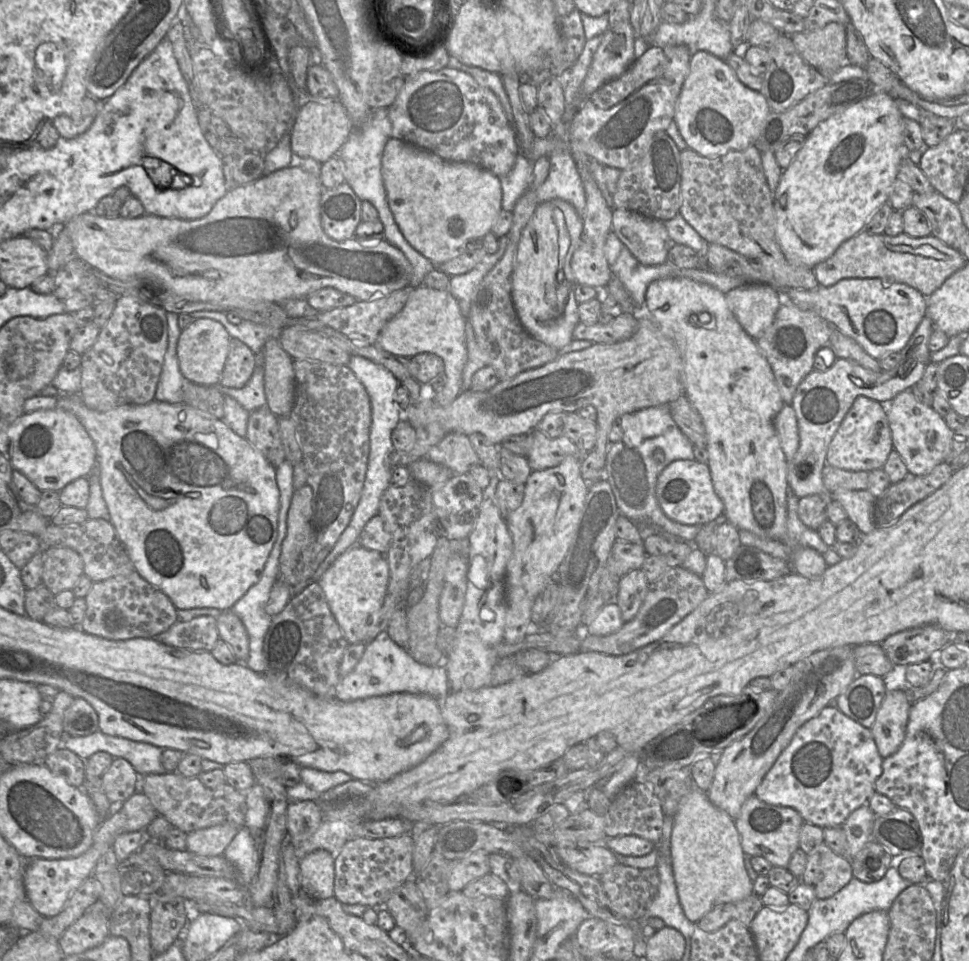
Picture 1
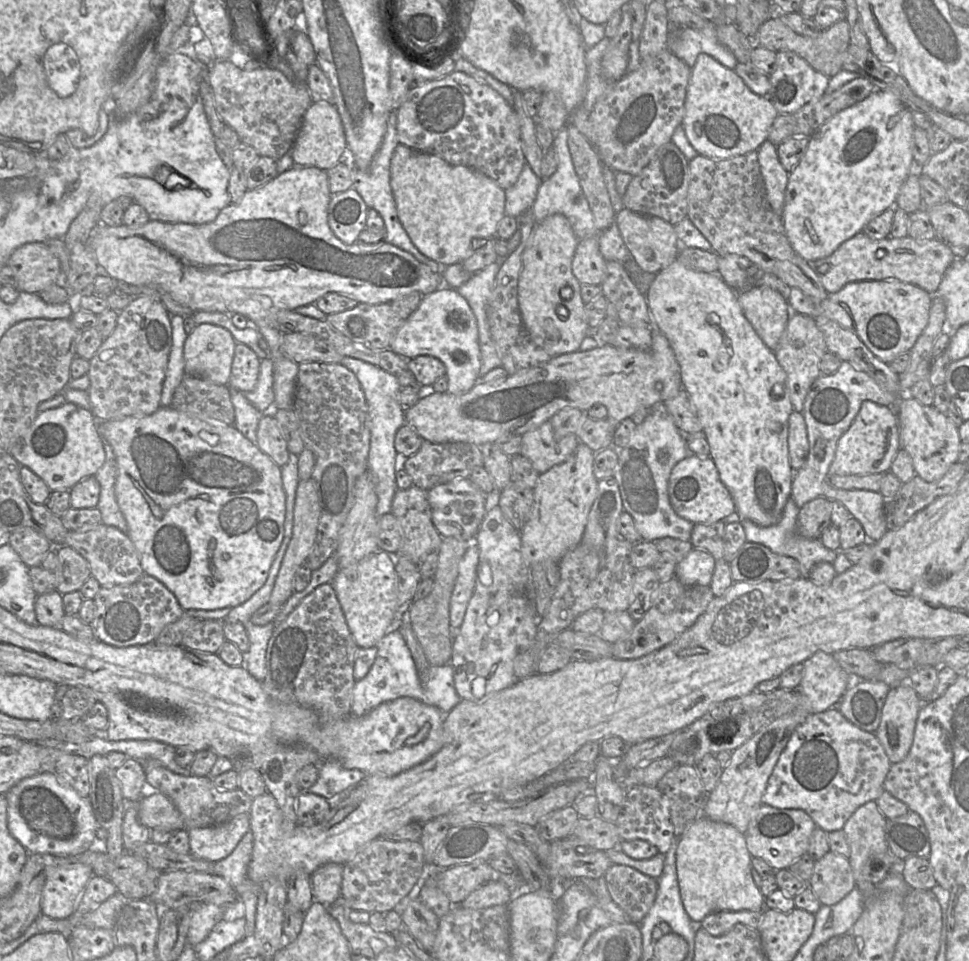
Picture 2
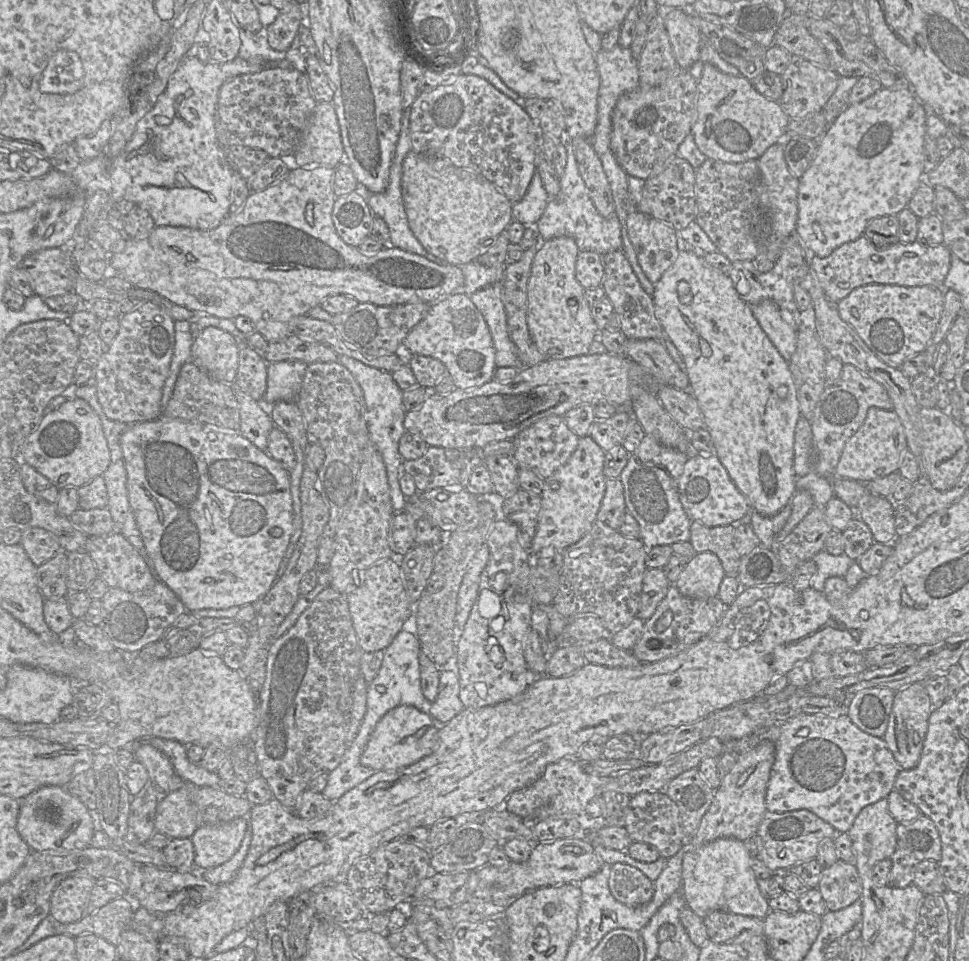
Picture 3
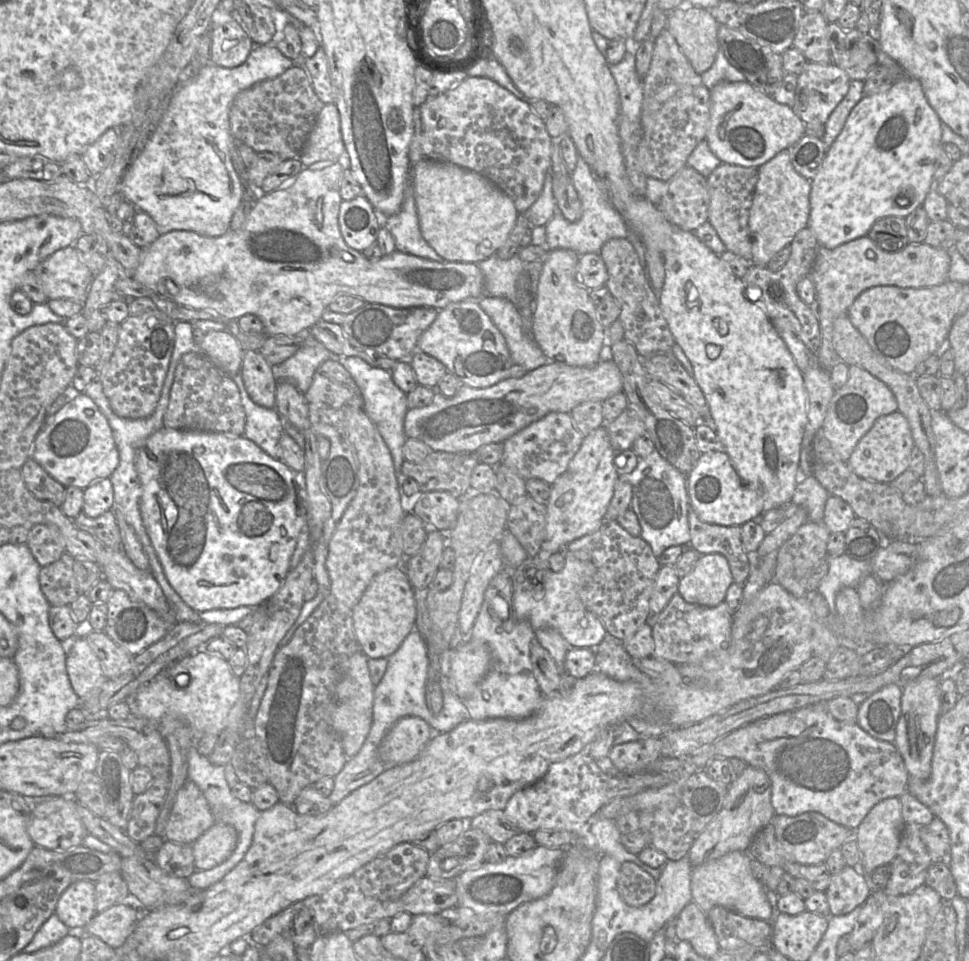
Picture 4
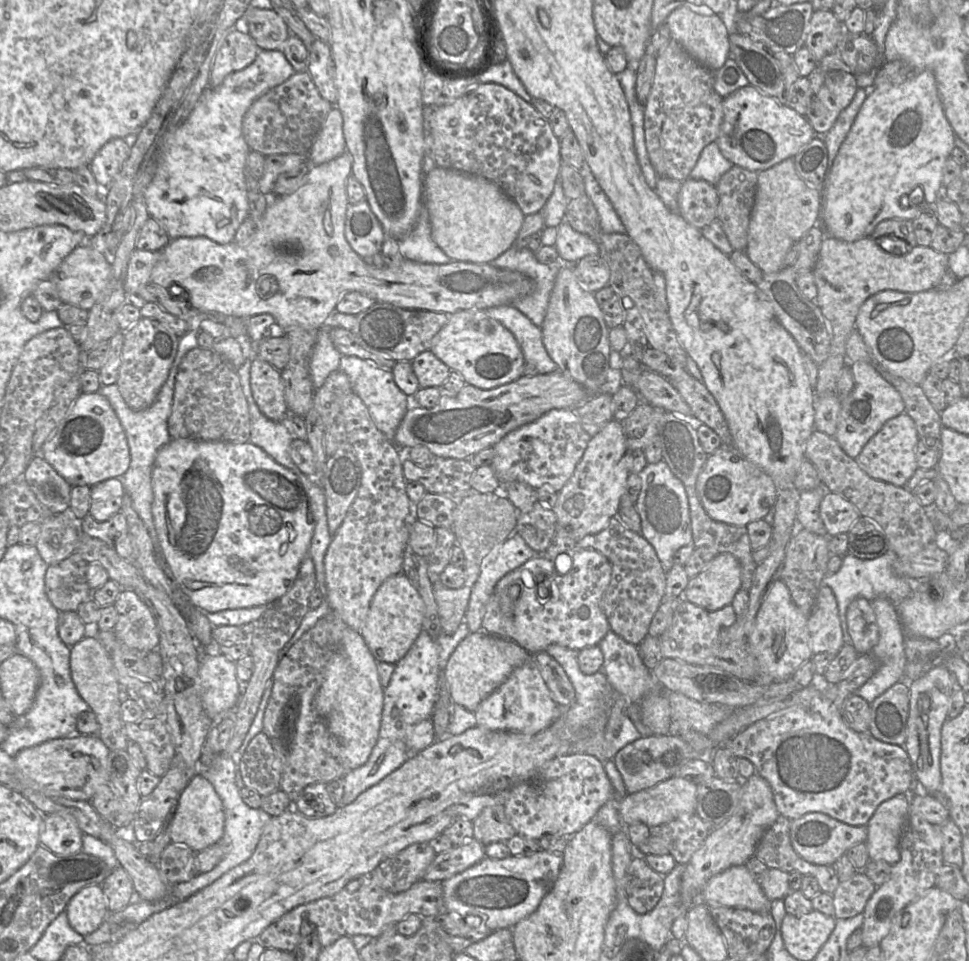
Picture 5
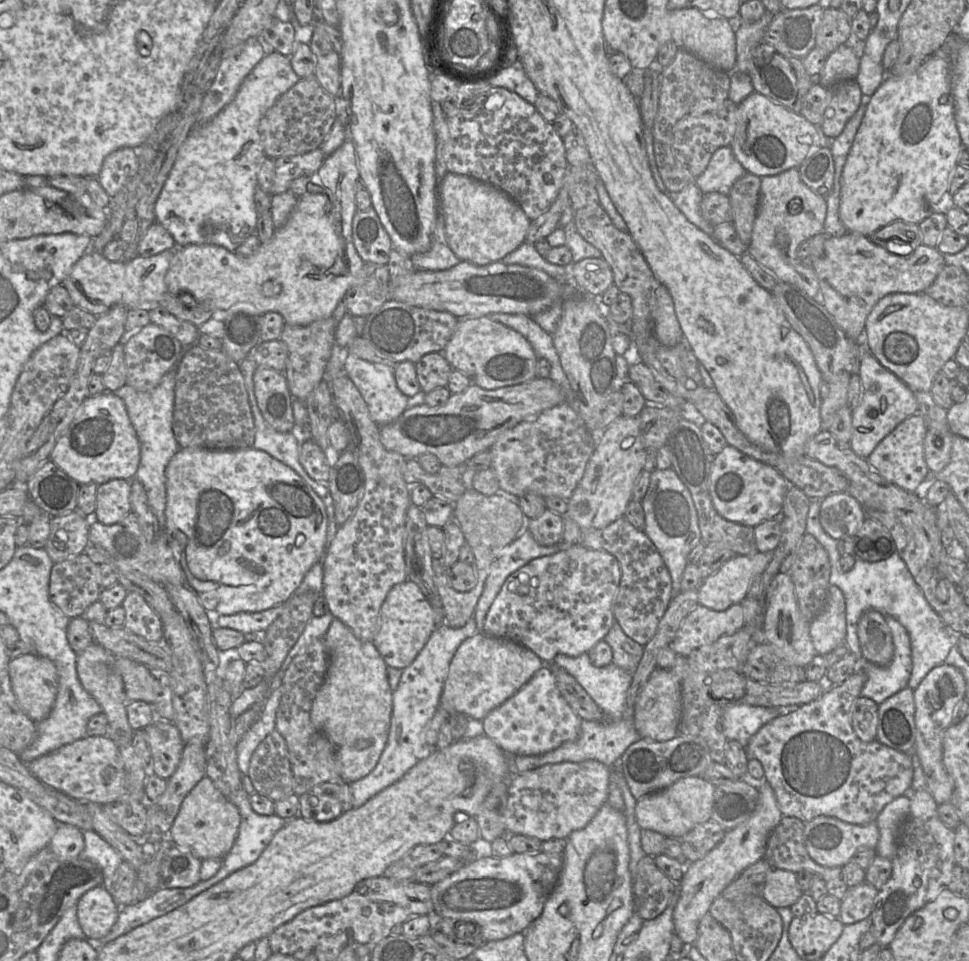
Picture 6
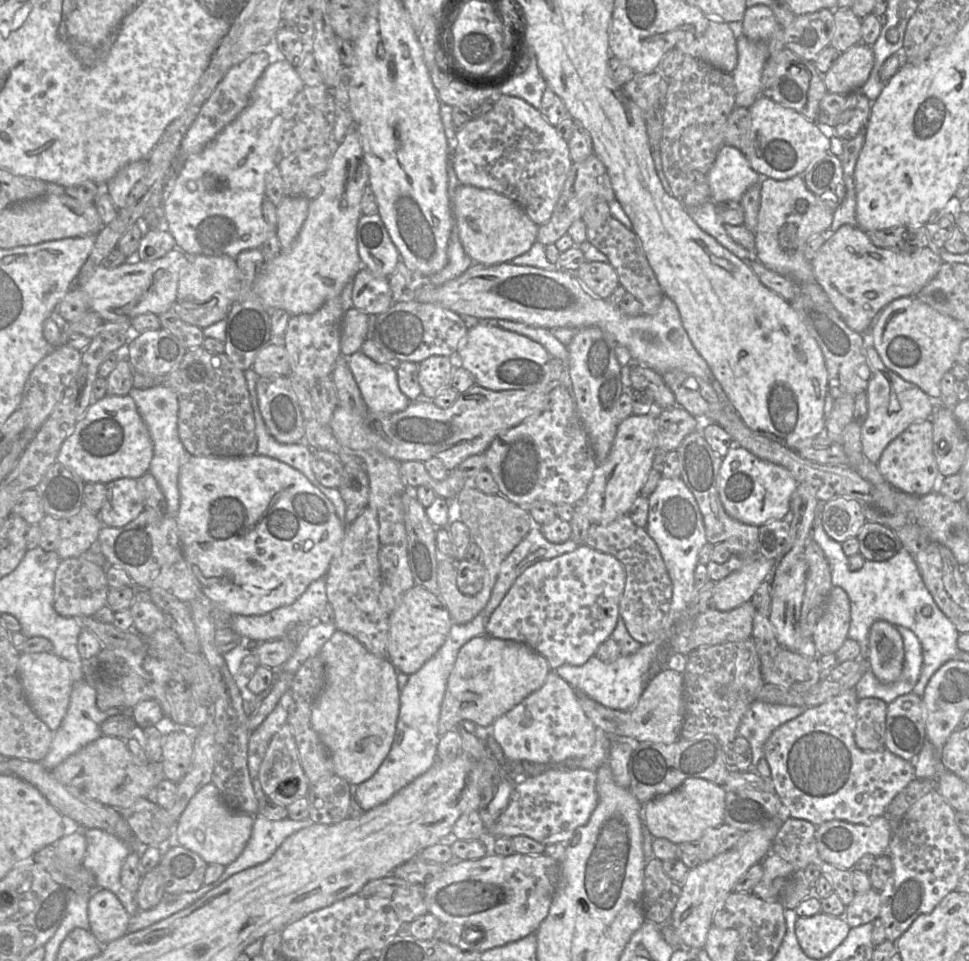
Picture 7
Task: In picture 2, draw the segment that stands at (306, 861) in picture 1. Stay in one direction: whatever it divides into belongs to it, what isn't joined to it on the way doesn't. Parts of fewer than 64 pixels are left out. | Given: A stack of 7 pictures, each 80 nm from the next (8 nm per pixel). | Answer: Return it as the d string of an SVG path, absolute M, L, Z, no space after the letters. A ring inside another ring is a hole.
M327 863L310 875L313 902L328 906L339 898L341 892L342 865Z

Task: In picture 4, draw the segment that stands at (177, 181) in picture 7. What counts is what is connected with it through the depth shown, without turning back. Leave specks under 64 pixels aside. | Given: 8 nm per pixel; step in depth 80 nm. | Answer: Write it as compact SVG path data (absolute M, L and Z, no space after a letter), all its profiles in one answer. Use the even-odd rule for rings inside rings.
M274 44L254 46L253 50L250 52L246 61L240 66L234 68L226 68L217 65L213 65L208 62L204 65L198 73L193 76L186 76L183 78L181 83L178 85L174 91L169 104L164 111L158 125L151 133L148 141L146 142L144 148L133 158L124 176L122 177L119 185L119 191L121 192L124 200L132 203L136 209L141 210L149 214L155 221L158 232L161 234L166 234L174 230L184 230L192 231L198 234L208 236L208 237L218 237L225 234L230 229L230 222L232 216L245 196L245 188L243 182L233 165L233 152L236 150L236 140L234 139L229 122L229 111L231 104L238 93L241 91L268 79L273 79L286 70L291 68L294 62L286 58L275 46Z

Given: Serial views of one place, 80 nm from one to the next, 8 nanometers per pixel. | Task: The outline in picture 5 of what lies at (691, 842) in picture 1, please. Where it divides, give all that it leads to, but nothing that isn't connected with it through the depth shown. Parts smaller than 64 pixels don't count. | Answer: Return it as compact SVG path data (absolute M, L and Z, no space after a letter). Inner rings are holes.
M746 864L732 866L713 876L702 891L702 902L708 907L724 906L742 908L754 912L771 913L771 900L764 894L761 885L753 878Z

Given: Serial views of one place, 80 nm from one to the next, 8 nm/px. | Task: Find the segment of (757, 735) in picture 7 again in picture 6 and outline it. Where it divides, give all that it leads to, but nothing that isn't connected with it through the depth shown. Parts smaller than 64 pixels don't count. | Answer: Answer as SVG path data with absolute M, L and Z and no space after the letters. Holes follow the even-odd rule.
M719 700L724 706L722 713L722 730L728 741L736 740L744 747L750 738L765 724L778 716L795 711L798 705L769 708Z

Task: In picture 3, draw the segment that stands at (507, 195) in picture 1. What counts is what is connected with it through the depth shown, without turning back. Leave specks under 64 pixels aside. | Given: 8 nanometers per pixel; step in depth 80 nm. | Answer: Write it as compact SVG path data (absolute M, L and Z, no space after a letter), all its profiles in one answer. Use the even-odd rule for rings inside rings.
M536 171L522 199L512 205L512 217L527 226L533 226L543 214L550 197Z

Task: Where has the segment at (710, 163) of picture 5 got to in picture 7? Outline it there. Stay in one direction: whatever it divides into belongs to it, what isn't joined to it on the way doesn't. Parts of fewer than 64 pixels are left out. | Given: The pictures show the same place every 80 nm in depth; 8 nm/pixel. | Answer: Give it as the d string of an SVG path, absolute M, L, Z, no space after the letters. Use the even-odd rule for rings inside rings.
M735 146L722 147L707 173L707 181L711 190L711 201L718 203L732 200L740 202L743 194L749 187L762 182L761 175L755 171L743 152Z

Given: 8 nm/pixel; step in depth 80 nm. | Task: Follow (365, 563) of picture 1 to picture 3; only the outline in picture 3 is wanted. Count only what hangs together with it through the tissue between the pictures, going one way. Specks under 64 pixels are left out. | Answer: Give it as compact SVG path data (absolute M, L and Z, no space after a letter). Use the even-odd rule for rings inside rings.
M390 558L376 561L358 573L358 585L345 596L357 642L363 652L383 651L402 630L413 612L401 578L398 562Z

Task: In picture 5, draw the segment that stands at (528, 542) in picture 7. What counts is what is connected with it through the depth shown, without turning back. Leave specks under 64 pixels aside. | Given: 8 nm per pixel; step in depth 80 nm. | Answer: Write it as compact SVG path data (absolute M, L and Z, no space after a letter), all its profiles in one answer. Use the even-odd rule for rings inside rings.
M513 533L483 559L464 617L471 633L482 630L485 608L498 581L539 553L543 552L533 550L518 533Z

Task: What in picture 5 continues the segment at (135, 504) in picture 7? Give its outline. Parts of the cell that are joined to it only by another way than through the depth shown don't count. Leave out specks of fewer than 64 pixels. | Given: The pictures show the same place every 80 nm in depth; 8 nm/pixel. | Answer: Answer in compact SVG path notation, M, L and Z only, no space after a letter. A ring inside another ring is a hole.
M109 478L91 486L89 515L98 522L104 522L121 510L125 494L118 478Z

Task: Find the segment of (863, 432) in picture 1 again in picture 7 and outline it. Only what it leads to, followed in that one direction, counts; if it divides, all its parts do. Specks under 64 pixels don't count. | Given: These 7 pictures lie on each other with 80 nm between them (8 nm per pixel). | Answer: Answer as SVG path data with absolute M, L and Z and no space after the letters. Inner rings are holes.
M931 420L909 425L887 445L876 465L883 477L897 490L916 496L924 496L935 491L938 482L945 476L940 474L933 453Z

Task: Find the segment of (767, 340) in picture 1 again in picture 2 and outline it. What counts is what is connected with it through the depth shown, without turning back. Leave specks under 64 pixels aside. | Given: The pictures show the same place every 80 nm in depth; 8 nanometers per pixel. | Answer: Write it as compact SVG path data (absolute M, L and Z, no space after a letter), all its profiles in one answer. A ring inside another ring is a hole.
M793 313L788 320L786 329L782 334L777 348L773 351L778 363L787 374L786 387L788 389L793 409L801 413L804 402L811 386L821 375L819 362L827 351L822 332L816 320L808 315Z

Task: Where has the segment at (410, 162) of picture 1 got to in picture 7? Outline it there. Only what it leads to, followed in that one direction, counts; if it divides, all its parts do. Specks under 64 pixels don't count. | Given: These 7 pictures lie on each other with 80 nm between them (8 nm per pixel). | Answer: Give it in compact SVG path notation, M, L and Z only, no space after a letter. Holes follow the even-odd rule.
M461 184L451 199L454 226L465 253L477 264L509 263L536 241L538 226L511 198L493 190Z

